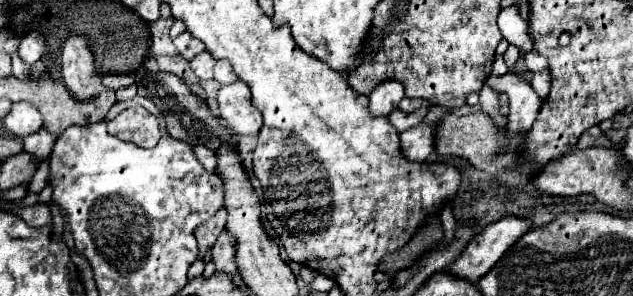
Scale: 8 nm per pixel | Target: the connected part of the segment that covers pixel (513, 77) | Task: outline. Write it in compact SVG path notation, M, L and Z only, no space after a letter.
M516 71L506 73L504 77L488 77L486 83L492 89L498 89L510 99L510 115L508 115L508 131L528 131L536 121L538 111L542 109L542 99Z

